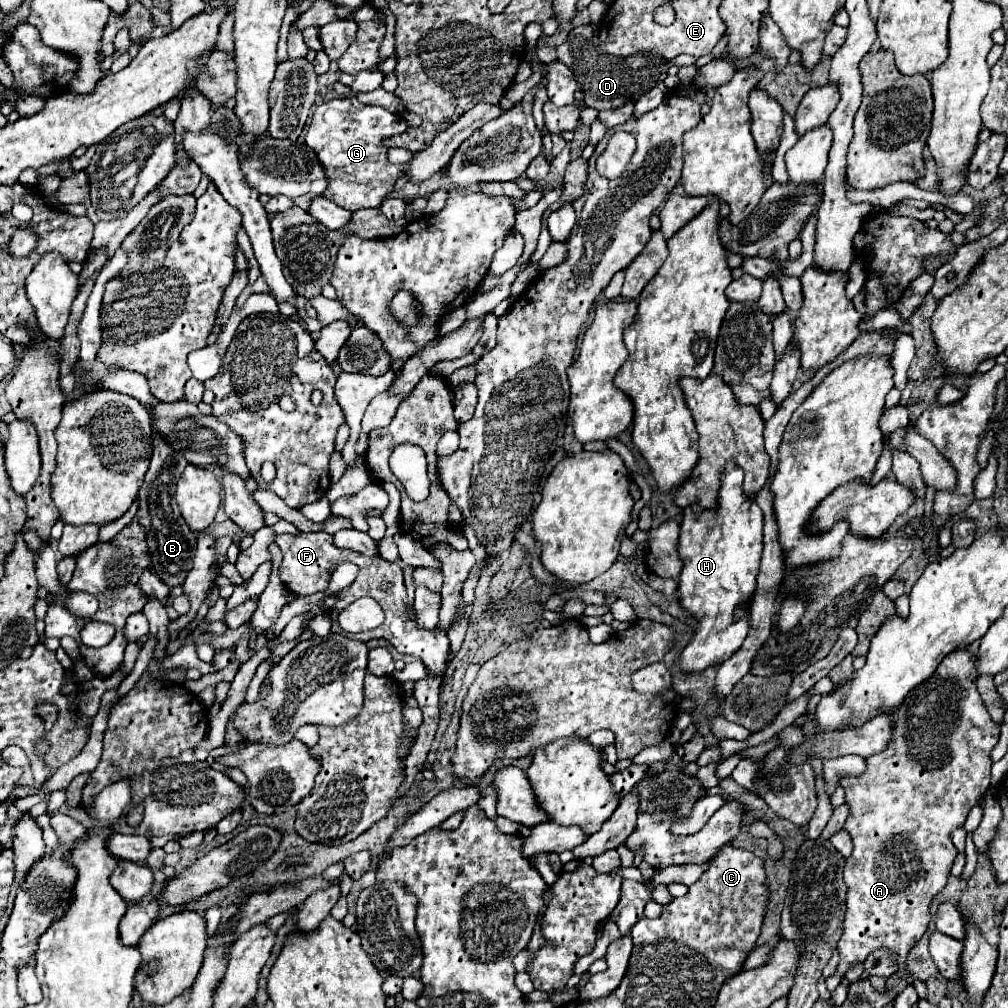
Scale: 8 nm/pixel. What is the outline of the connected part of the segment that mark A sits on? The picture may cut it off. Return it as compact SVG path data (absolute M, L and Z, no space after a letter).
M958 649L944 657L932 677L934 683L948 683L946 687L916 687L906 697L906 703L894 717L894 737L890 745L866 759L866 771L854 779L842 779L840 787L846 791L850 815L844 829L852 835L854 851L844 865L844 883L848 885L848 911L844 919L844 933L838 941L840 963L834 977L844 979L846 971L876 951L888 949L900 971L908 971L906 955L912 945L924 935L928 927L928 911L932 897L946 885L950 867L956 857L956 847L950 843L950 831L964 825L970 809L980 795L990 787L990 753L998 743L1000 727L990 719L974 679L974 655Z

